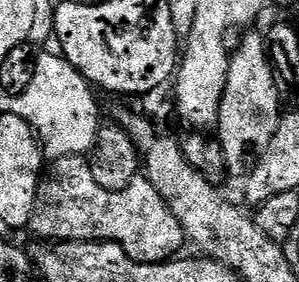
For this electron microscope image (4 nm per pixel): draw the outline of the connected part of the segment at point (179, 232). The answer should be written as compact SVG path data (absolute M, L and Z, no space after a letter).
M64 156L52 161L51 167L42 175L33 217L29 219L28 231L34 232L38 241L99 240L117 244L132 260L144 264L164 264L187 244L179 218L155 190L152 180L138 178L123 190L112 192L95 182L85 156Z

